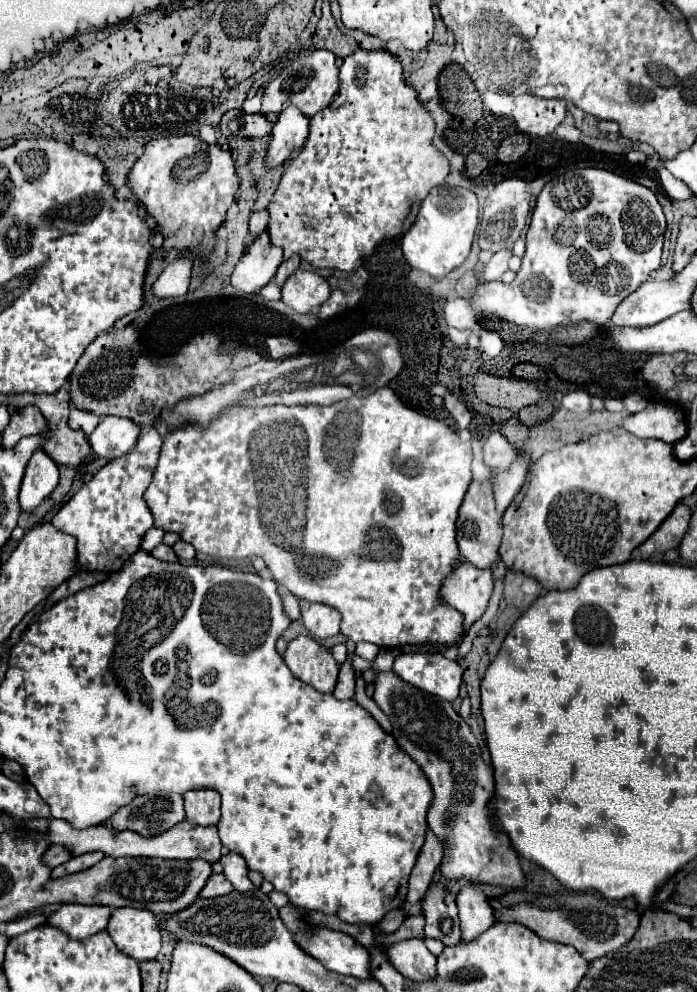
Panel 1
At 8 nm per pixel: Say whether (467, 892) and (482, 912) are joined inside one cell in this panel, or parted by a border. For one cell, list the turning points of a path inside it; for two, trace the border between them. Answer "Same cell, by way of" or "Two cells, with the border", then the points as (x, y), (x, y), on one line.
Same cell, by way of (474, 902)

